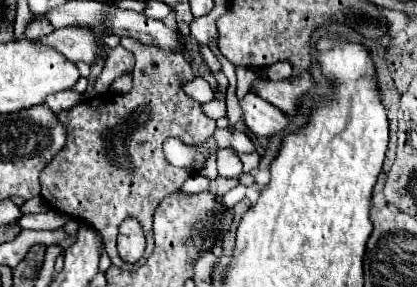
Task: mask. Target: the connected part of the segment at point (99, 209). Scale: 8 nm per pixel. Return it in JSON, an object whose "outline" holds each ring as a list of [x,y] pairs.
{"outline":[[[120,38],[120,44],[136,56],[132,92],[106,92],[104,96],[96,96],[96,100],[88,98],[58,114],[58,120],[68,132],[68,140],[54,160],[40,172],[40,194],[50,208],[98,230],[114,266],[134,270],[142,264],[142,260],[136,264],[124,262],[116,248],[122,220],[136,218],[142,224],[146,236],[146,250],[142,258],[146,260],[154,250],[154,210],[162,198],[178,192],[182,182],[192,176],[192,170],[168,164],[162,144],[166,138],[174,136],[188,146],[200,146],[212,136],[216,120],[206,118],[200,104],[180,90],[182,80],[194,78],[194,70],[184,56],[174,56],[172,52],[162,52],[162,48],[150,48],[130,38]]]}

